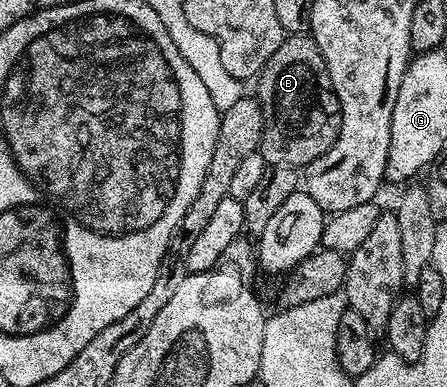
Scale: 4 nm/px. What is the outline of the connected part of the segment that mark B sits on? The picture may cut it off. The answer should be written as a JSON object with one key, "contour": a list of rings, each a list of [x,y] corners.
{"contour":[[[285,35],[282,46],[274,50],[270,62],[266,62],[259,76],[255,77],[255,84],[254,96],[259,100],[264,115],[264,137],[260,140],[258,150],[264,156],[265,165],[307,166],[310,162],[314,162],[314,158],[322,158],[322,154],[330,150],[330,146],[340,133],[340,100],[334,94],[326,62],[311,35]]]}

